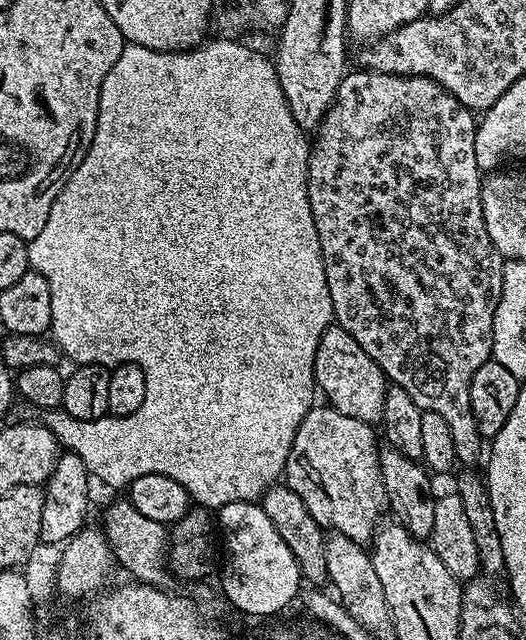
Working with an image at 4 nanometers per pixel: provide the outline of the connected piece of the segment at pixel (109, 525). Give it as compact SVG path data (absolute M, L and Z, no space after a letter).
M122 497L106 507L100 520L102 532L110 542L111 552L117 566L130 574L131 580L146 583L149 587L165 588L168 576L168 527L160 521L148 521L130 504L129 498Z

